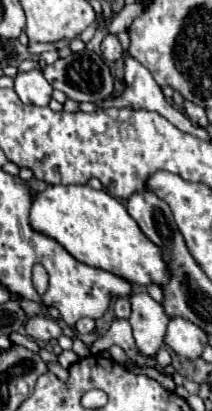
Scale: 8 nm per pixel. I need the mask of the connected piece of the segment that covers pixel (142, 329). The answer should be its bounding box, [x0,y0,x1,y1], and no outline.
[130,292,170,356]

